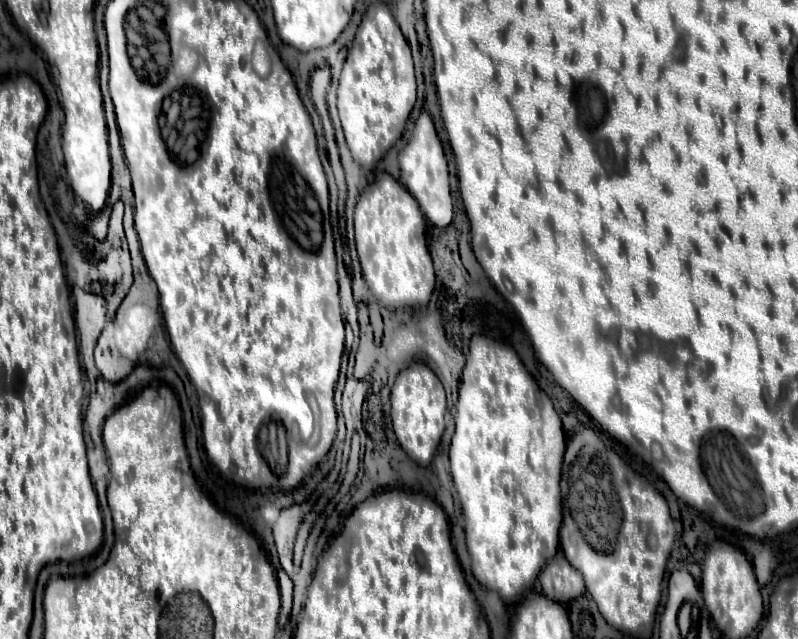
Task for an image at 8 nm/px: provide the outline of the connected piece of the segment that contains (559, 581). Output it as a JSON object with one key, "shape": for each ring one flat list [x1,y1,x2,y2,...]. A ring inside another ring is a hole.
{"shape":[[558,550,556,556,542,568,538,580,542,592,562,604,580,598,584,592,584,578,576,572,576,568,572,568,572,564,568,564,562,550]]}

